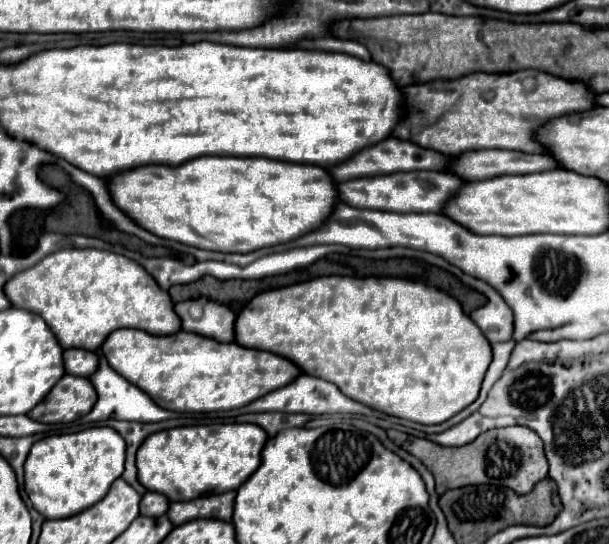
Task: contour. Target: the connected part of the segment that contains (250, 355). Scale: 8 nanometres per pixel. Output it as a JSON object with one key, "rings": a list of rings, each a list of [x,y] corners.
{"rings":[[[123,328],[109,334],[105,344],[101,346],[103,356],[107,358],[109,366],[123,378],[127,378],[131,384],[147,392],[161,408],[175,410],[175,412],[217,412],[217,410],[233,410],[249,404],[251,400],[257,400],[259,396],[265,396],[267,392],[273,392],[275,388],[283,388],[295,380],[295,376],[301,374],[301,370],[287,358],[277,356],[273,352],[265,350],[251,350],[245,346],[239,346],[237,342],[225,344],[211,340],[207,336],[199,336],[195,332],[177,332],[173,336],[153,336],[143,330],[135,328]]]}

